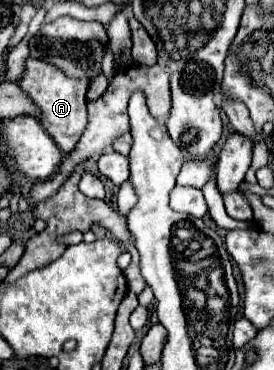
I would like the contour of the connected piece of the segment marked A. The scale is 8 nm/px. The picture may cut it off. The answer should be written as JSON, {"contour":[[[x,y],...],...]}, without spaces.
{"contour":[[[27,57],[23,77],[17,81],[17,85],[33,99],[33,103],[41,111],[41,123],[45,131],[55,139],[55,143],[65,151],[73,151],[79,135],[83,133],[83,127],[87,125],[87,107],[85,107],[85,93],[89,87],[87,79],[71,79],[63,75],[59,67],[53,63],[41,63],[41,59]]]}

